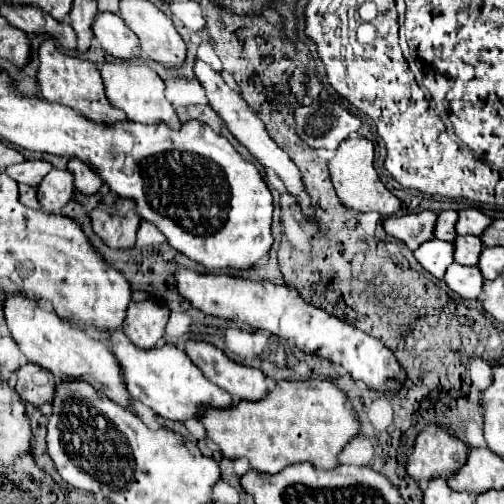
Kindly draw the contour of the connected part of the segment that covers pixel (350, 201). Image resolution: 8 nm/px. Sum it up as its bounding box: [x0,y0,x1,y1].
[329,136,401,218]

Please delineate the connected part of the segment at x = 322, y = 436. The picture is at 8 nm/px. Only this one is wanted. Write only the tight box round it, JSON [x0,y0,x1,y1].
[199,380,359,474]

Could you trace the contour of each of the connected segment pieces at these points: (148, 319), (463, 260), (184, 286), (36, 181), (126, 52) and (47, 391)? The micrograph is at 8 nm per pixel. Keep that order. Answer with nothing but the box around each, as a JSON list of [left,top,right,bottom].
[[123,290,169,348],[455,236,483,264],[175,266,405,390],[5,160,53,186],[93,12,139,60],[15,362,55,406]]

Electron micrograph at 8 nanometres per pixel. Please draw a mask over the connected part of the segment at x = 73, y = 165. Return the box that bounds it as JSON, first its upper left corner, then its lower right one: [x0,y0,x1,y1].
[67,158,101,194]

